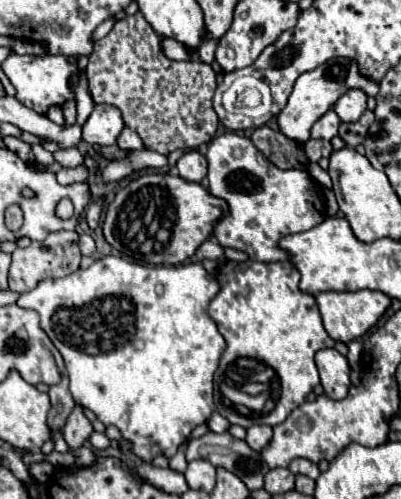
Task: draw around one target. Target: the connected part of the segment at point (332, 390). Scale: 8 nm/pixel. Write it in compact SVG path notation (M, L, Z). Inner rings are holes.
M321 349L315 355L315 365L319 369L325 395L331 399L343 399L351 385L347 357L343 357L337 349Z

